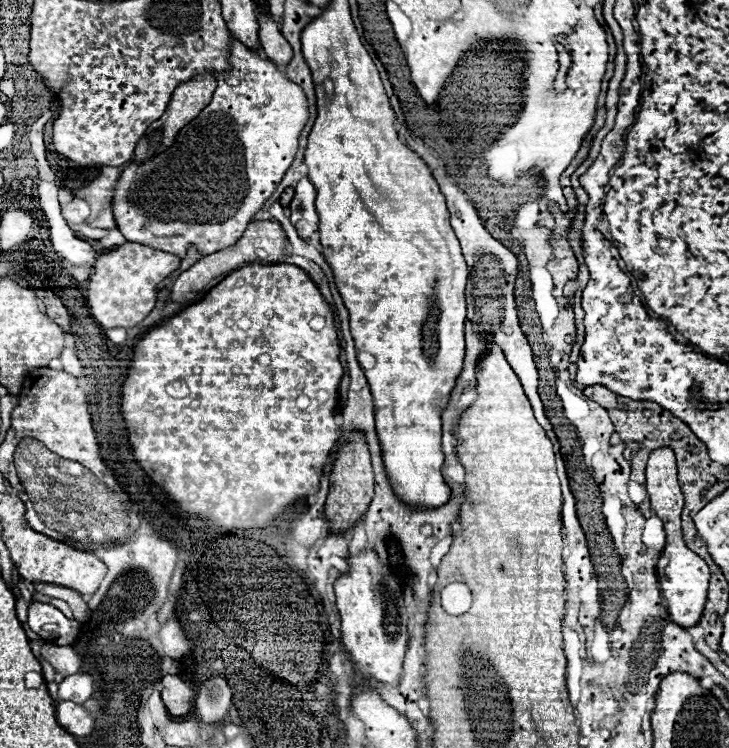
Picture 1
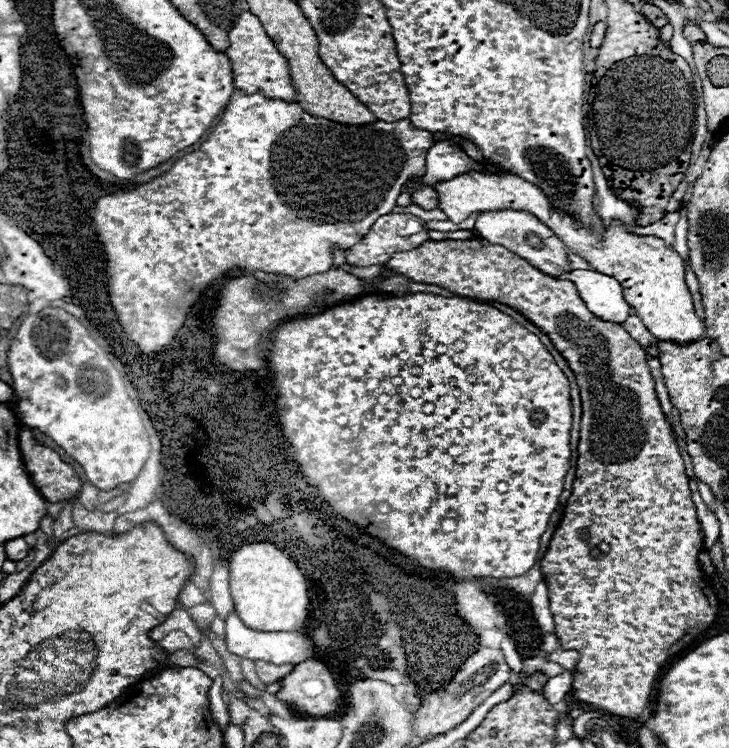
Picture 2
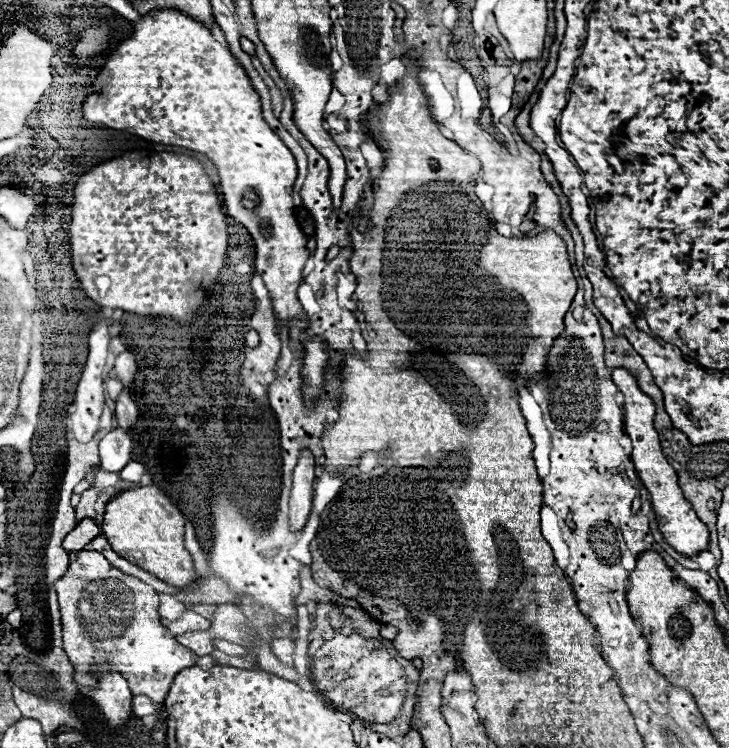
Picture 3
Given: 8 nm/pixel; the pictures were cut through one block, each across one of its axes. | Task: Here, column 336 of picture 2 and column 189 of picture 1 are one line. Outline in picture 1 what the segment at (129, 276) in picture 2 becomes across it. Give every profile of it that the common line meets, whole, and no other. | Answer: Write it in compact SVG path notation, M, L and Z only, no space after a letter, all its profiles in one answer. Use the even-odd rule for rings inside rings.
M238 40L232 42L230 64L232 72L227 73L229 84L218 80L212 102L200 112L200 116L182 128L176 142L166 152L144 164L132 162L120 174L112 194L112 208L114 220L128 242L146 244L162 252L178 254L180 258L186 256L190 246L196 246L204 256L234 246L252 222L252 216L272 196L278 182L290 168L298 150L298 138L308 122L306 94L298 84L288 80L274 62L260 58Z

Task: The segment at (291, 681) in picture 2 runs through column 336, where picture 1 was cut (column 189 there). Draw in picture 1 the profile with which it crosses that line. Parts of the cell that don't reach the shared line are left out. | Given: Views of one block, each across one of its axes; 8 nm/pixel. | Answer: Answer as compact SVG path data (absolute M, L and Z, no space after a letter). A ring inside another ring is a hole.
M164 676L162 700L172 716L186 716L192 710L194 688L182 676Z

